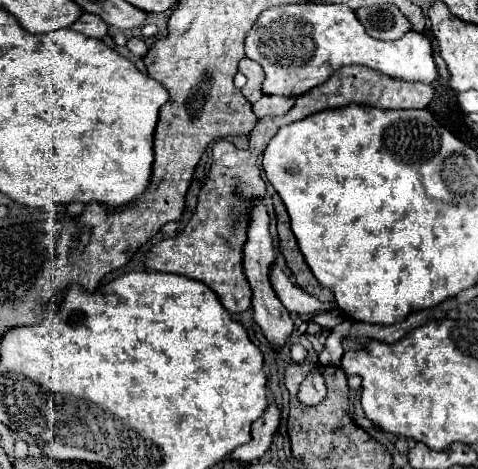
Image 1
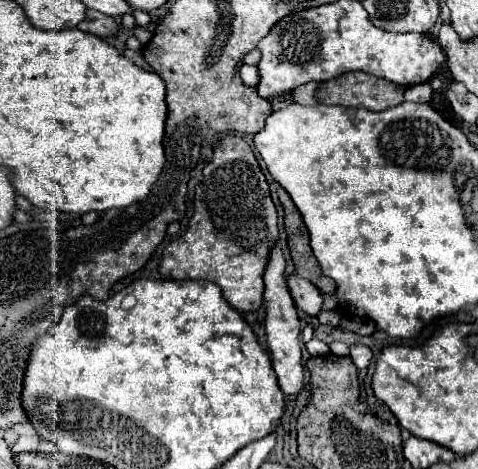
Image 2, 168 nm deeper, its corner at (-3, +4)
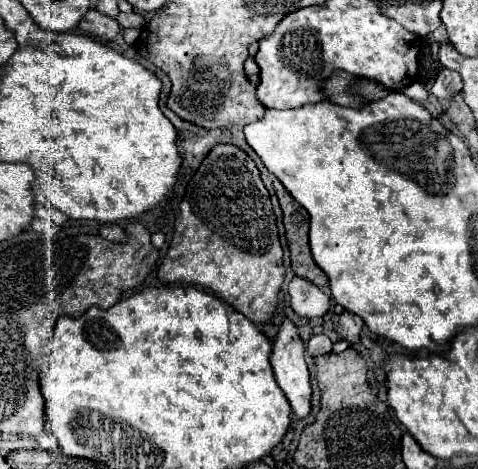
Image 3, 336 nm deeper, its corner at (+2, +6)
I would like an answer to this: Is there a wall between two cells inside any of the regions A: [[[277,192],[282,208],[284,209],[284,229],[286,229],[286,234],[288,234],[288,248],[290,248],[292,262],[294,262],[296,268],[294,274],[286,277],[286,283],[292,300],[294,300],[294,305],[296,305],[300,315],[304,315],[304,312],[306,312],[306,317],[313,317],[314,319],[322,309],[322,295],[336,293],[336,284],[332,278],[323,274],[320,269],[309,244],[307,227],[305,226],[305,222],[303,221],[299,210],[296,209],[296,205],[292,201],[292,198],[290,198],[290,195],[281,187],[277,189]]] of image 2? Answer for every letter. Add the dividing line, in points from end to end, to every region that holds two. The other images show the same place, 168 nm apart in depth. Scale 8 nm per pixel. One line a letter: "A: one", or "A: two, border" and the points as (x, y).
A: two, border (295, 272), (297, 275), (310, 281), (322, 294)

